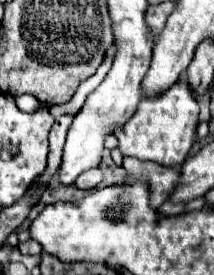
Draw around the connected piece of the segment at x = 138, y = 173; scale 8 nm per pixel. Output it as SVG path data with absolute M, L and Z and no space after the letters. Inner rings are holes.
M125 158L123 168L127 170L127 178L123 180L123 186L133 184L133 182L143 182L149 186L151 194L151 208L159 208L175 188L179 180L179 170L177 168L165 168L155 162L141 162L135 158Z

